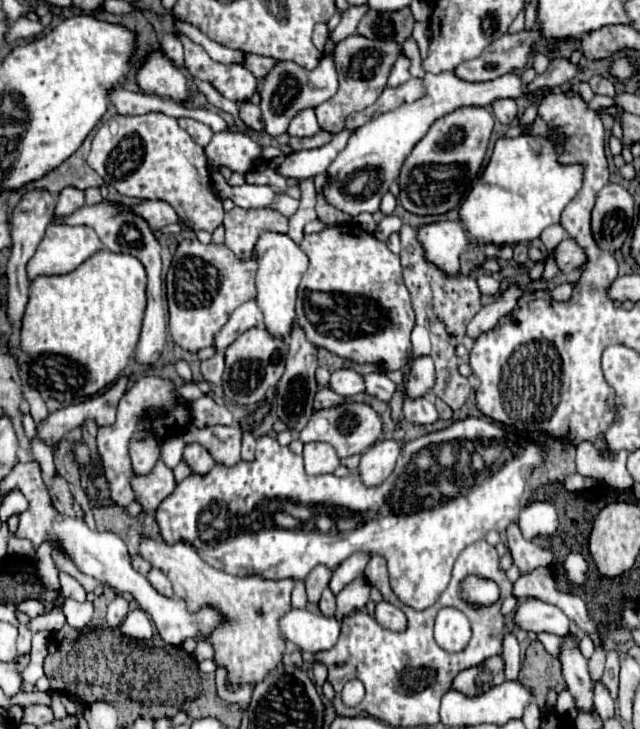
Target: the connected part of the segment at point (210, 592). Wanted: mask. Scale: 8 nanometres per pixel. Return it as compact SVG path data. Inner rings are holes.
M142 539L140 543L140 555L156 569L162 569L162 573L166 573L166 577L170 579L172 587L174 587L174 597L182 597L186 601L186 605L190 605L190 611L194 613L194 609L202 609L202 607L210 607L214 611L218 611L224 619L224 623L220 623L214 633L210 633L210 637L198 637L208 641L214 647L214 663L216 665L224 665L228 671L228 687L230 689L238 689L240 685L256 685L258 681L262 681L262 677L266 677L266 673L270 673L270 669L276 669L276 665L282 661L284 651L286 651L286 641L280 635L278 629L278 621L280 617L284 617L292 605L290 605L290 591L294 587L294 579L282 579L282 581L270 581L270 579L262 579L262 577L234 577L228 575L224 571L214 569L212 565L208 565L206 561L202 561L196 555L196 549L188 543L176 543L176 545L168 545L162 539Z

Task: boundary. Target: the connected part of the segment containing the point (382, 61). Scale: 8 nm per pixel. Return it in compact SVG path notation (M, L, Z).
M350 35L342 39L334 49L334 65L338 73L338 91L334 97L324 101L316 107L316 117L322 129L334 133L340 133L344 129L344 121L354 111L364 111L370 107L380 93L386 87L386 79L390 75L390 69L400 53L400 47L394 41L378 41L378 39L366 39L362 35Z

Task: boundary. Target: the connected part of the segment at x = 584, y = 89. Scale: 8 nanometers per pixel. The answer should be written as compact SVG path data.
M580 81L580 83L574 83L572 87L568 87L564 93L578 93L586 103L594 97L594 93L592 93L592 89L590 89L590 85L588 83L584 83L584 81Z

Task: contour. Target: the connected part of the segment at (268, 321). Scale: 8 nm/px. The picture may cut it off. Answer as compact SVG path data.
M262 233L260 241L256 245L258 253L258 275L256 275L256 287L258 287L258 297L256 303L262 309L264 315L264 327L272 337L282 337L286 339L296 323L296 289L300 283L302 273L308 267L308 259L302 253L302 249L282 233Z

